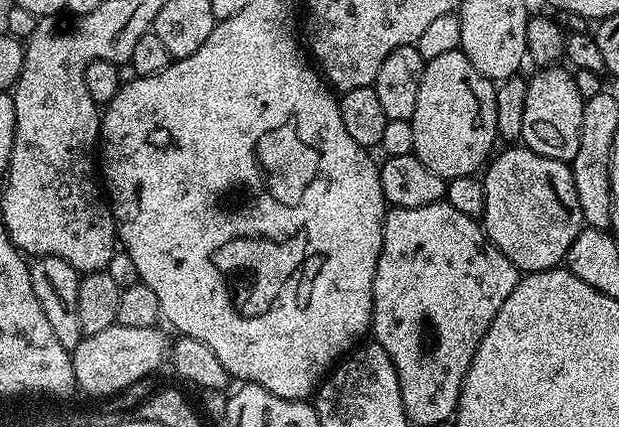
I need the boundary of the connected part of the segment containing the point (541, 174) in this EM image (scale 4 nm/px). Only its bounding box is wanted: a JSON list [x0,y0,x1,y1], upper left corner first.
[482,147,585,274]

